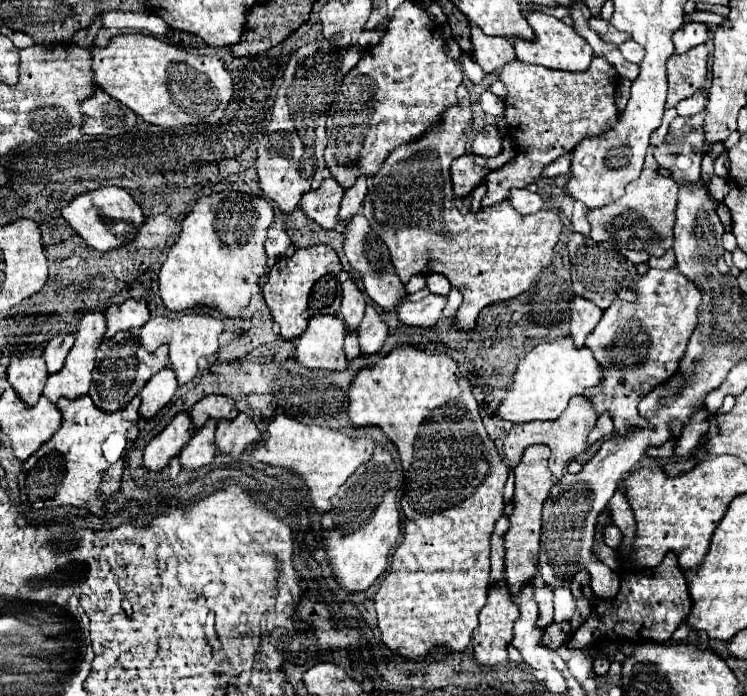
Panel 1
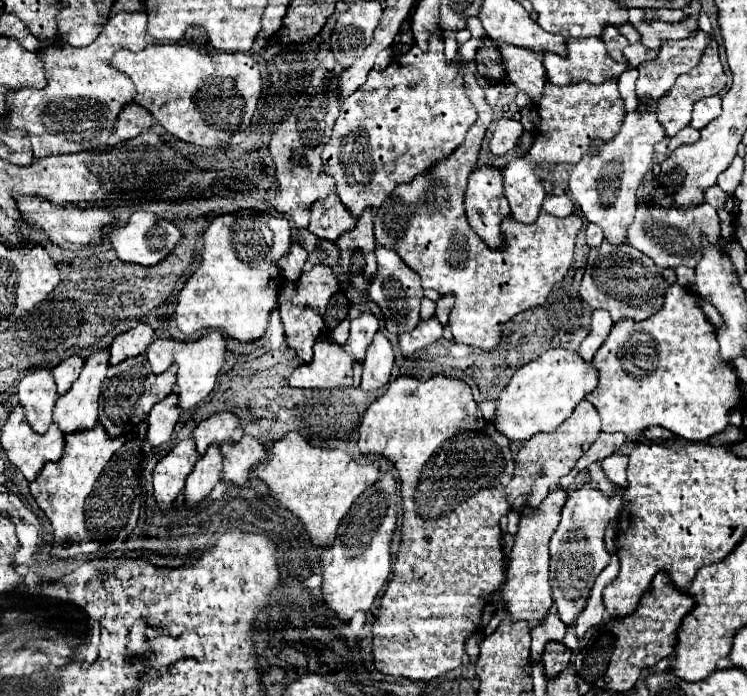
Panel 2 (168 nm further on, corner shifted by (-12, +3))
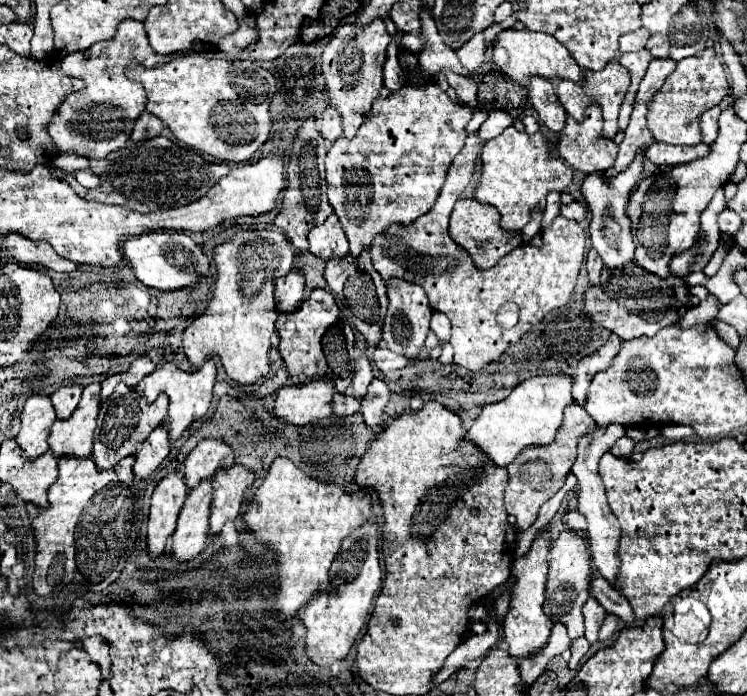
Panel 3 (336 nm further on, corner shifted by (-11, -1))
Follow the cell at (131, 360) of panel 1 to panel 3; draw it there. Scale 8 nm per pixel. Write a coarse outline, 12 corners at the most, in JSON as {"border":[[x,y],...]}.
{"border":[[167,398],[105,402],[93,444],[99,470],[133,456],[165,420]]}

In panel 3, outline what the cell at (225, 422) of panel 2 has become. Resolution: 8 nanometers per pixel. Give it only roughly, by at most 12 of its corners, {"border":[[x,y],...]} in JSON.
{"border":[[201,440],[183,462],[189,490],[231,468],[233,450]]}

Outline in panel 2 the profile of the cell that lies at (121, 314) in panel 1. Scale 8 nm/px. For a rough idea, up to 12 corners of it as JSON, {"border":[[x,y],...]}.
{"border":[[144,320],[116,334],[110,364],[142,354],[154,338]]}

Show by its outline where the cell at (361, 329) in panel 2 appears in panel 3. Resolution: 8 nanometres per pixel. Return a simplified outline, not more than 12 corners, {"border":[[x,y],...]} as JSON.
{"border":[[359,354],[353,372],[353,396],[361,400],[375,378],[367,354]]}

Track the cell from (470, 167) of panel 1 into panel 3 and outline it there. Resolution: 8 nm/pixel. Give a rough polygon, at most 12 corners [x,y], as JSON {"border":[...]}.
{"border":[[459,200],[449,236],[475,268],[487,270],[517,248],[493,206]]}

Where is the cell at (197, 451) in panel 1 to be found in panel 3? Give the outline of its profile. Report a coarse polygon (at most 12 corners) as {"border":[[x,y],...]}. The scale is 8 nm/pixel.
{"border":[[211,482],[187,494],[171,536],[185,564],[207,542]]}

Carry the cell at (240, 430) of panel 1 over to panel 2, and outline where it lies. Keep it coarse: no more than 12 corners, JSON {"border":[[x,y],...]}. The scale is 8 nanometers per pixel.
{"border":[[250,434],[224,442],[222,478],[236,486],[268,458]]}

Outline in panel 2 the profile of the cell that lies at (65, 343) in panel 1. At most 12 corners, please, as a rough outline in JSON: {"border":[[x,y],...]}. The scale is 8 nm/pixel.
{"border":[[72,354],[54,366],[58,394],[78,378],[84,360]]}

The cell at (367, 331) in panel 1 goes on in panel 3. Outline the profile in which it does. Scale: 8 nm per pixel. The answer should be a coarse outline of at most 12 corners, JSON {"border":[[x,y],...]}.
{"border":[[373,380],[361,402],[363,420],[373,432],[385,426],[391,394],[383,380]]}

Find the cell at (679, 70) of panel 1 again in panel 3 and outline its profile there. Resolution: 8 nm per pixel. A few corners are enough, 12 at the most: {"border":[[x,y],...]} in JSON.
{"border":[[713,48],[677,64],[649,100],[657,142],[703,142],[701,114],[729,94]]}

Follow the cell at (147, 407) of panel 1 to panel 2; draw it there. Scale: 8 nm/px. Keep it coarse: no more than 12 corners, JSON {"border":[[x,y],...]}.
{"border":[[170,392],[150,410],[148,442],[170,440],[180,418],[178,394]]}

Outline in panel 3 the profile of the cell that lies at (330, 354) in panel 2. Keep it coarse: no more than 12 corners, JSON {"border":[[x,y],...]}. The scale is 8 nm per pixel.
{"border":[[333,382],[277,390],[271,414],[313,426],[331,416]]}

